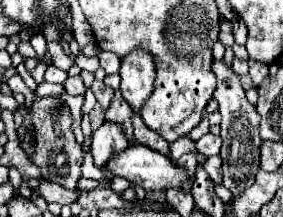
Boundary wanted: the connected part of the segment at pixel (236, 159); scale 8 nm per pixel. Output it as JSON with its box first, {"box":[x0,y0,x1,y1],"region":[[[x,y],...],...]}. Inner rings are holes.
{"box":[213,62,259,196],"region":[[[213,62],[213,72],[217,76],[217,90],[213,98],[219,102],[219,112],[223,116],[221,120],[221,158],[223,158],[223,186],[231,190],[233,196],[243,194],[245,188],[249,188],[255,182],[255,174],[259,170],[259,120],[257,108],[247,102],[245,90],[239,84],[239,76],[227,68],[223,62]]]}

